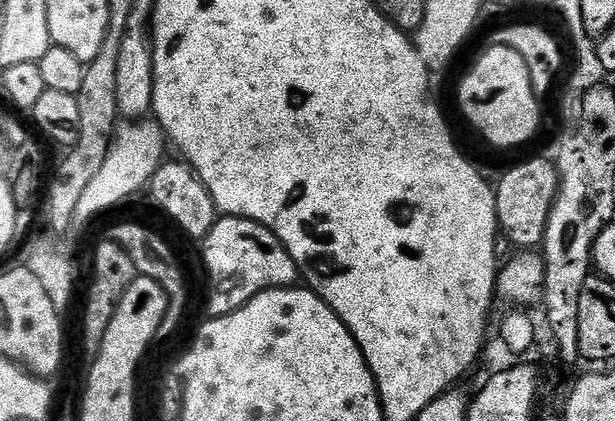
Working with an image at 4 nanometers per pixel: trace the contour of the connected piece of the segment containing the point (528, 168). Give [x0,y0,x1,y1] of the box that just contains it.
[495,160,560,250]

